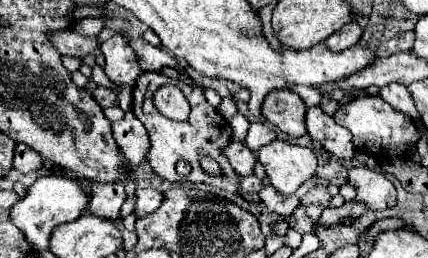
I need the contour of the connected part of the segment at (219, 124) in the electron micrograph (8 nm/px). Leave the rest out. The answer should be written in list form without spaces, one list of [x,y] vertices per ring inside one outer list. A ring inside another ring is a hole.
[[[142,73],[136,81],[136,87],[134,87],[134,113],[136,117],[144,123],[146,131],[148,131],[148,137],[150,137],[150,151],[148,151],[148,163],[152,165],[152,169],[166,181],[192,181],[192,183],[208,183],[208,185],[214,185],[214,187],[220,187],[228,193],[238,193],[238,175],[234,173],[234,169],[230,167],[228,159],[224,159],[220,155],[222,147],[226,147],[230,143],[230,137],[232,137],[232,129],[228,125],[228,121],[222,119],[222,115],[214,109],[214,119],[212,117],[212,107],[208,105],[208,101],[204,99],[204,93],[200,87],[192,87],[192,85],[186,85],[186,83],[180,83],[180,89],[182,93],[186,95],[186,99],[190,101],[190,117],[186,123],[178,123],[178,121],[170,121],[168,117],[160,115],[158,109],[154,107],[154,93],[156,89],[160,89],[162,85],[170,83],[170,79],[162,73]],[[200,155],[208,155],[212,157],[220,167],[222,167],[222,175],[210,175],[206,173],[202,167],[200,167]],[[178,159],[186,159],[190,161],[192,165],[192,173],[190,177],[182,179],[178,177],[176,173],[176,161]]]

